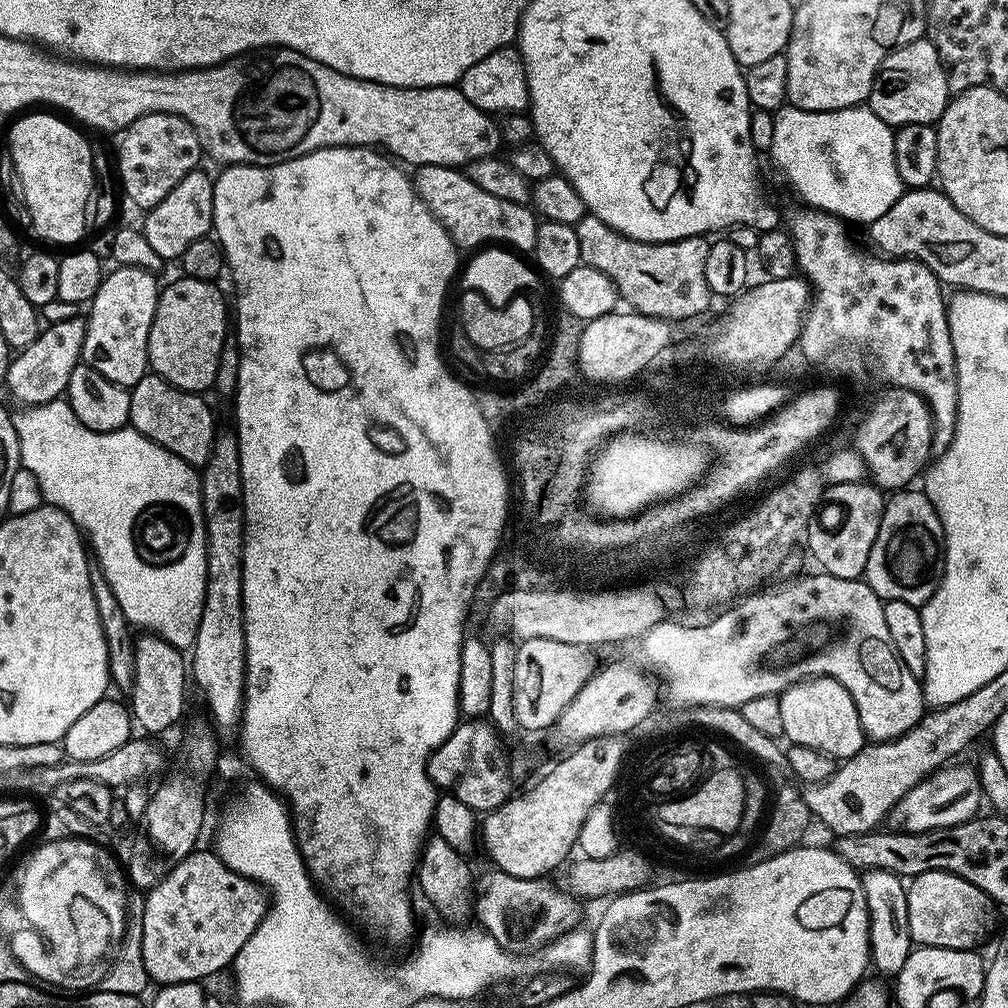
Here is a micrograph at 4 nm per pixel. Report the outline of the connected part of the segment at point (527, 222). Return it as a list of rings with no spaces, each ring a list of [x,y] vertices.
[[[419,165],[414,172],[416,193],[422,202],[438,218],[438,222],[447,230],[448,236],[457,249],[479,249],[491,245],[491,240],[501,240],[501,245],[520,254],[531,253],[536,237],[538,217],[528,204],[515,204],[489,194],[474,186],[470,178],[460,168],[446,166]]]

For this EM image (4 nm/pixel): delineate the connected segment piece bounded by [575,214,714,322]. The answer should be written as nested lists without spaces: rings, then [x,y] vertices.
[[[586,214],[576,224],[578,243],[582,245],[581,264],[589,264],[594,270],[602,270],[610,282],[614,282],[619,299],[624,300],[629,309],[644,316],[656,316],[660,320],[679,322],[690,316],[700,316],[714,300],[710,286],[706,286],[706,254],[709,241],[704,236],[687,236],[684,240],[671,240],[665,244],[651,244],[641,240],[631,240],[621,232],[606,226],[598,217]]]

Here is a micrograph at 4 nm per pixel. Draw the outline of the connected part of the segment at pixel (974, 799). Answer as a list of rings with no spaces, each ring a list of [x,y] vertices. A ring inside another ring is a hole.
[[[958,763],[937,769],[914,786],[893,806],[886,819],[887,823],[898,832],[924,832],[958,826],[975,817],[981,811],[980,804],[982,808],[980,778],[975,767],[967,768]]]

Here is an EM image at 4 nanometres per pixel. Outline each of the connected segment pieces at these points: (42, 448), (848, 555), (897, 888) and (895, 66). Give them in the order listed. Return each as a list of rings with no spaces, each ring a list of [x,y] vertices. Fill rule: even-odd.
[[[64,398],[21,407],[12,412],[12,421],[18,434],[22,467],[38,480],[44,504],[60,508],[80,529],[129,624],[162,637],[176,648],[191,649],[206,594],[208,545],[197,469],[131,426],[109,432],[90,430],[78,422]]]
[[[850,482],[834,484],[827,489],[826,500],[844,508],[844,517],[837,528],[823,528],[819,522],[809,524],[806,533],[806,545],[812,556],[821,564],[823,571],[834,578],[859,580],[866,570],[866,558],[870,558],[870,549],[874,547],[874,538],[882,522],[882,510],[886,496],[871,482]]]
[[[870,869],[860,876],[860,885],[868,907],[868,954],[871,967],[877,968],[881,977],[895,978],[914,947],[910,934],[910,914],[906,910],[908,889],[905,881],[890,870]]]
[[[921,38],[896,48],[884,59],[876,81],[866,101],[867,108],[882,122],[899,126],[902,124],[931,124],[946,110],[950,99],[948,79],[944,73],[944,63],[938,50],[927,38]]]

